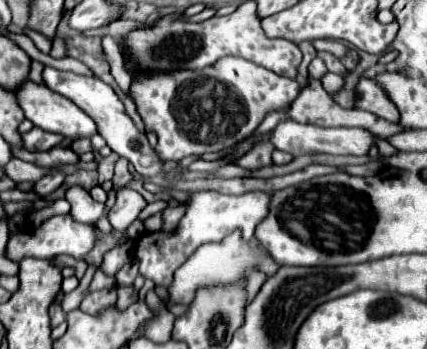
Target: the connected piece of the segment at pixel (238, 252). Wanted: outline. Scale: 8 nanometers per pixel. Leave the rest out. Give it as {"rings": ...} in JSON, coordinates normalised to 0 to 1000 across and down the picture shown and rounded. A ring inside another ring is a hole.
{"rings":[[[557,665],[529,676],[520,693],[492,693],[492,699],[473,699],[412,779],[407,779],[407,808],[398,814],[393,837],[398,854],[407,865],[422,871],[445,871],[459,831],[468,819],[496,819],[496,814],[529,814],[529,808],[553,808],[557,797],[567,797],[567,785],[576,791],[581,774],[590,768],[609,768],[623,791],[637,791],[656,762],[609,711],[590,711],[581,693],[571,693],[562,682]]]}

